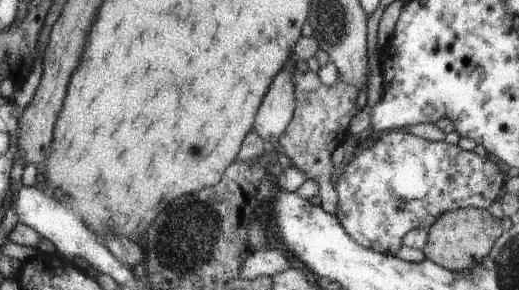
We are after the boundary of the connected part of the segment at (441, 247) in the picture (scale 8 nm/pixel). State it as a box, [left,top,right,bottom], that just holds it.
[423,209,503,273]

